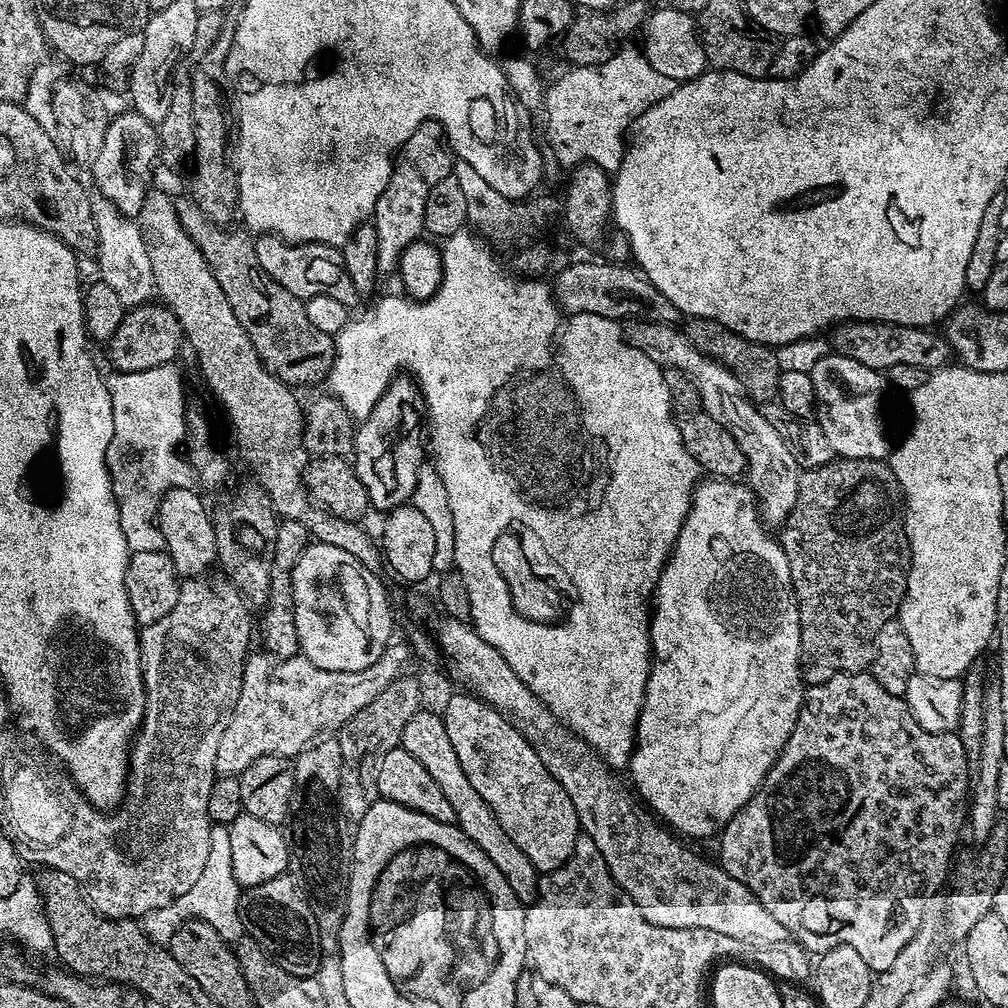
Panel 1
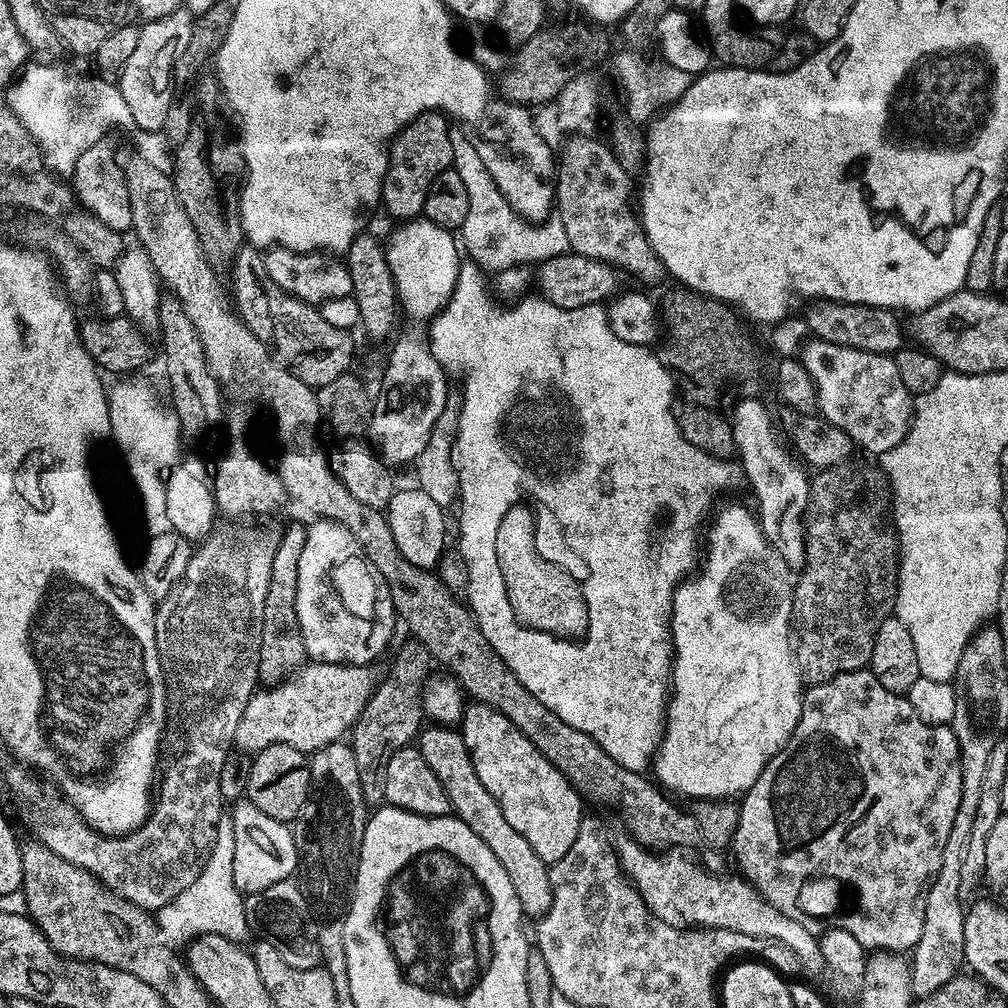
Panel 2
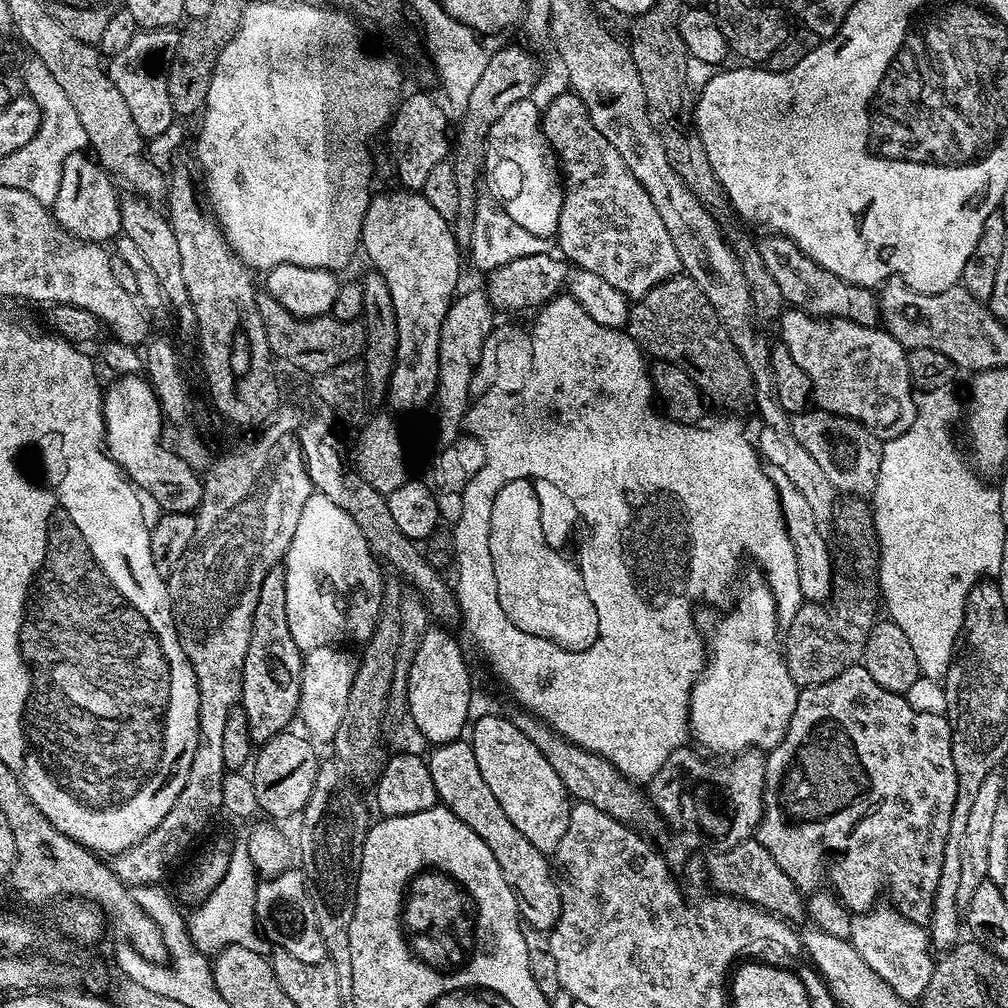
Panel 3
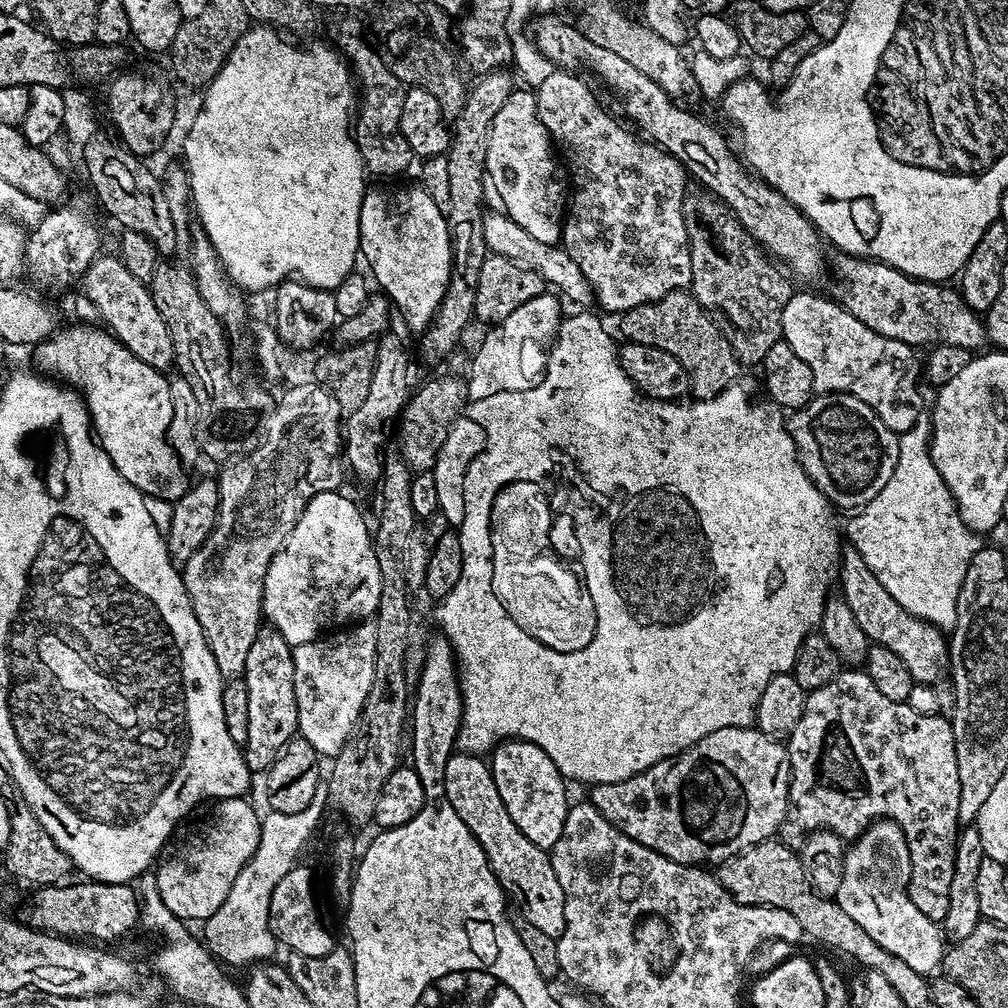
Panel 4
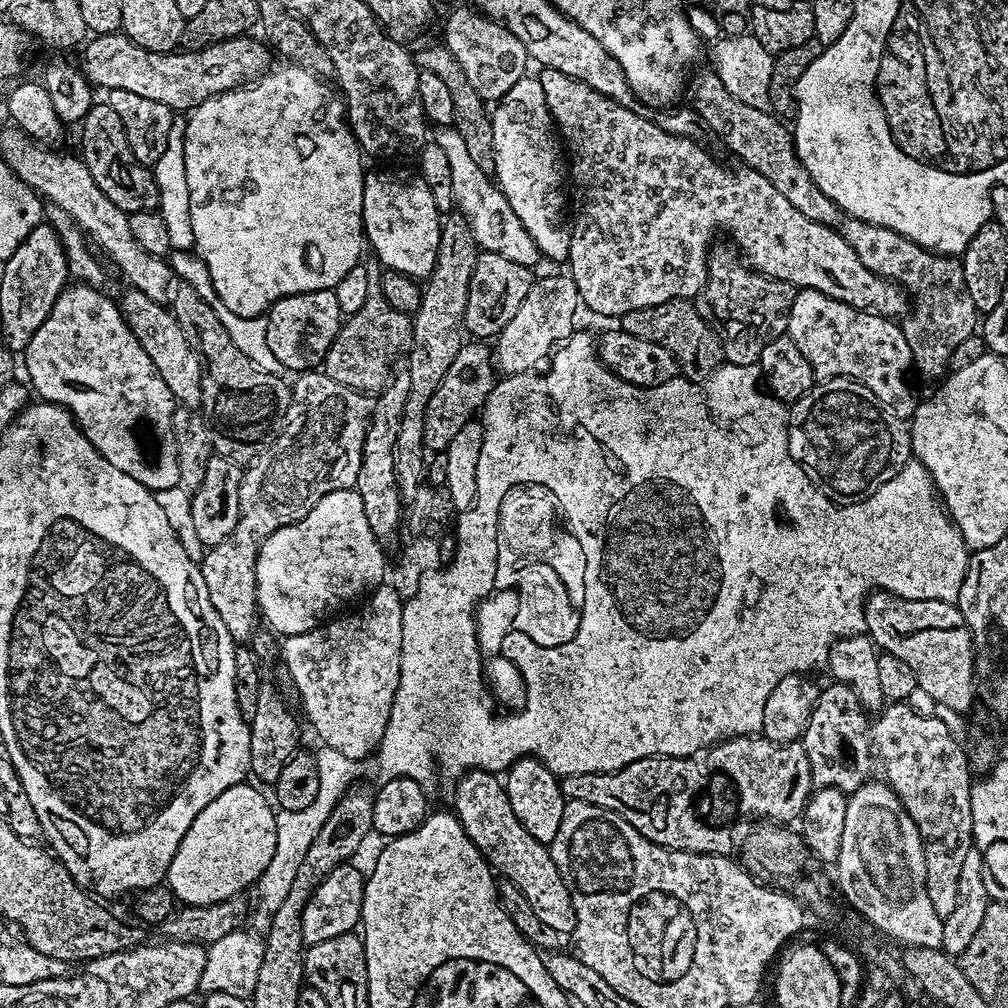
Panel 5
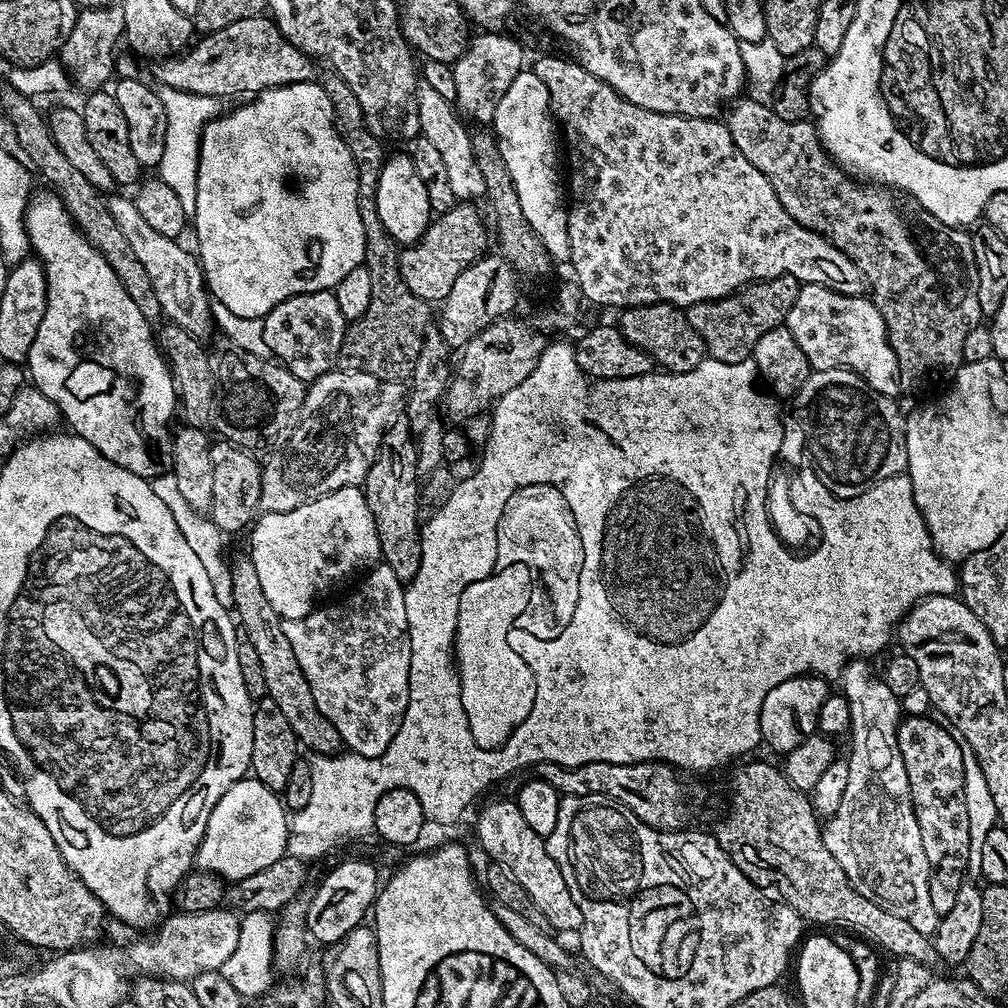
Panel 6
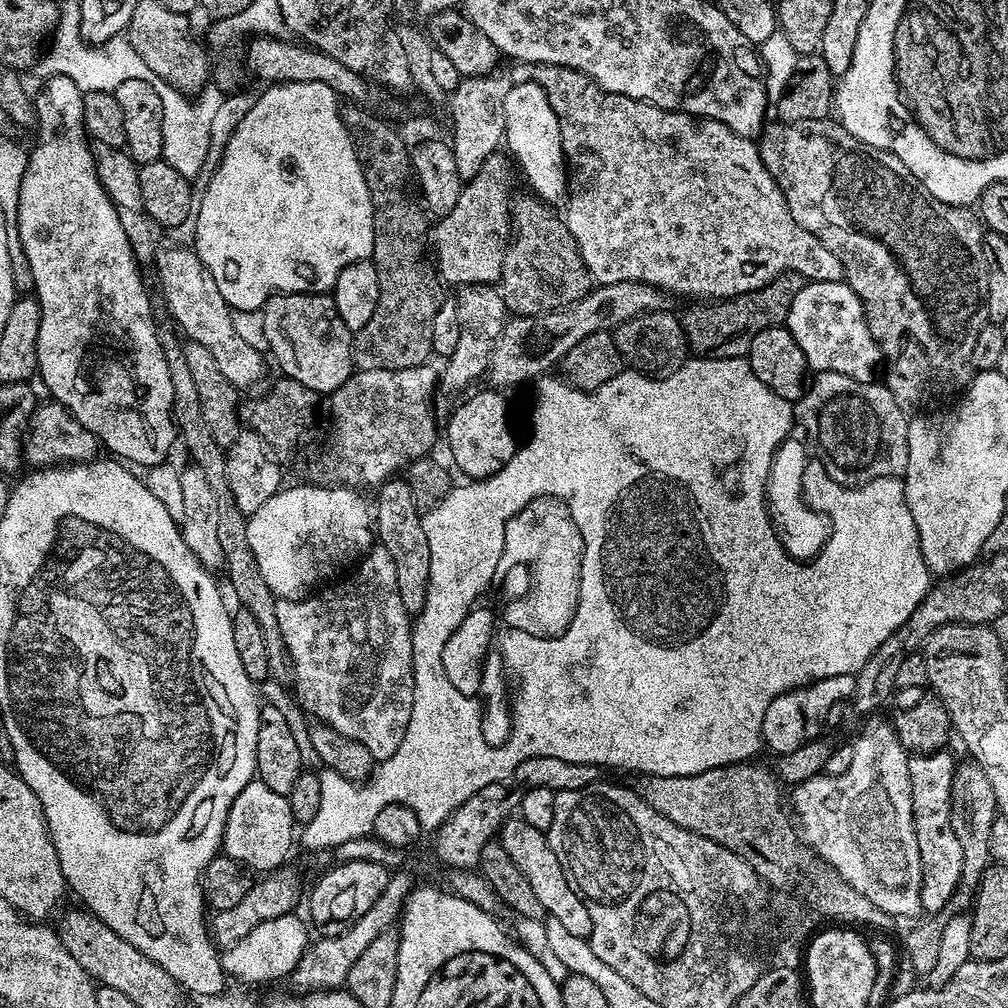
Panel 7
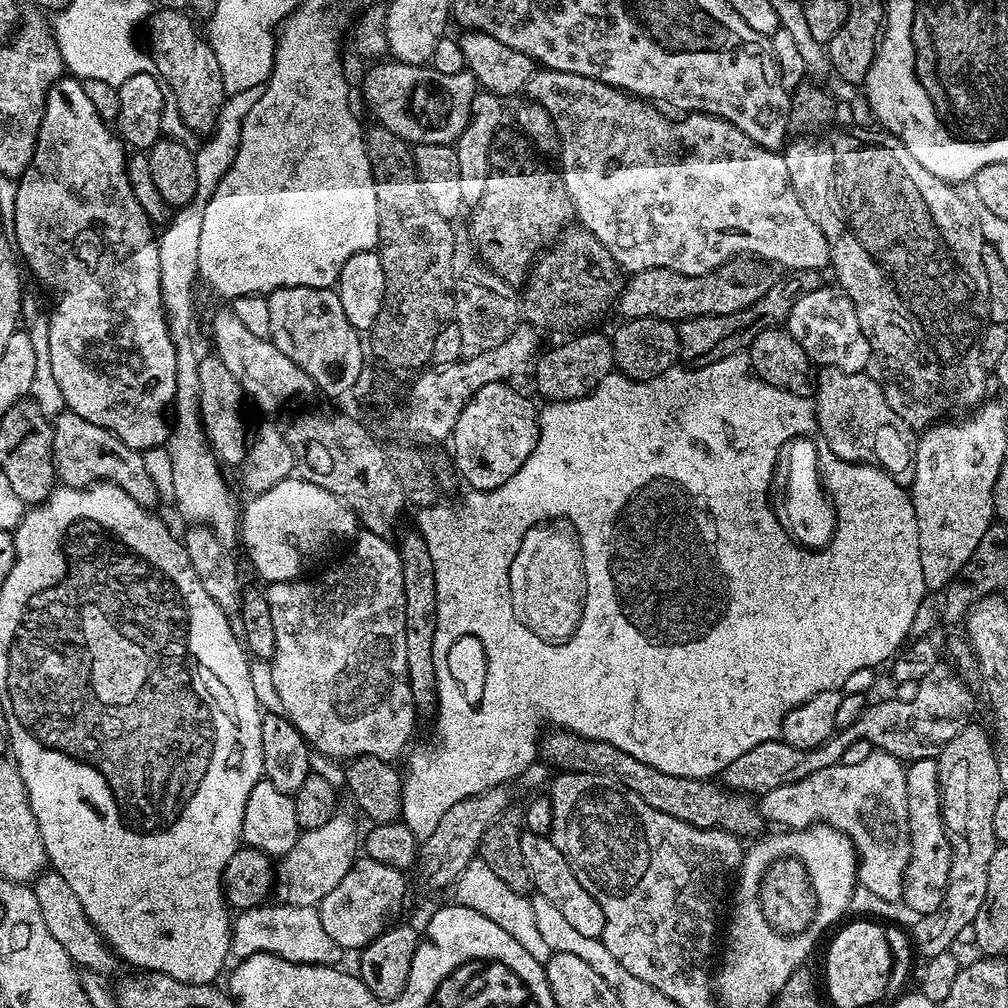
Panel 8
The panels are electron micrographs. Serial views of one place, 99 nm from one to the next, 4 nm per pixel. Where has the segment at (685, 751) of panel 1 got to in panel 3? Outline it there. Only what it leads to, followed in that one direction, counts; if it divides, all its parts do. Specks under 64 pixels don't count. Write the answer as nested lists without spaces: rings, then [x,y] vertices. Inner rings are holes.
[[[752,570],[752,573],[744,580],[744,589],[740,592],[740,597],[736,600],[736,605],[721,618],[716,624],[716,629],[712,632],[712,640],[710,636],[710,659],[707,661],[706,667],[696,680],[696,685],[692,688],[692,698],[688,701],[688,715],[690,719],[690,732],[704,748],[716,752],[720,748],[720,740],[729,748],[729,753],[739,754],[745,750],[771,750],[782,742],[782,738],[788,733],[790,726],[790,718],[796,709],[796,697],[798,689],[796,683],[790,678],[790,670],[786,666],[781,649],[778,647],[778,636],[776,640],[776,628],[778,629],[778,621],[776,619],[776,599],[770,590],[767,580],[759,571]],[[720,680],[724,680],[720,684]],[[720,704],[725,708],[725,712],[720,712]]]

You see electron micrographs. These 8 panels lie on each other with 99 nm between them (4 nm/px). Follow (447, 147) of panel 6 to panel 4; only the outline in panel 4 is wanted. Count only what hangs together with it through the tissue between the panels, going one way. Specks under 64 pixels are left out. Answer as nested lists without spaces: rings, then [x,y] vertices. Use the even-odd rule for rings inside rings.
[[[500,210],[489,211],[485,215],[484,237],[491,255],[510,258],[515,264],[534,270],[544,280],[545,285],[555,289],[565,301],[573,300],[574,303],[580,304],[576,306],[588,306],[588,303],[590,305],[593,303],[594,297],[590,282],[586,280],[582,270],[578,270],[578,262],[574,262],[574,258],[570,258],[570,254],[564,247],[538,242],[538,238],[526,234],[526,230],[522,230],[522,226],[518,226],[518,222],[514,222]]]

